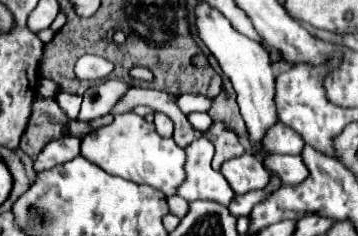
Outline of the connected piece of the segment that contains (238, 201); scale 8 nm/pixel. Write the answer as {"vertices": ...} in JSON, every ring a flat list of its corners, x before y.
{"vertices":[[268,171,270,174,270,182,264,190,260,190,260,192,248,192,248,194,242,194,242,196,234,196,232,198,232,202,230,202,230,206,228,206,228,210,232,212,232,216,246,216,246,214,250,214,252,212,252,208,254,208,254,204,258,204,262,198,266,198,276,186,280,186,280,180,276,178,275,174]]}

